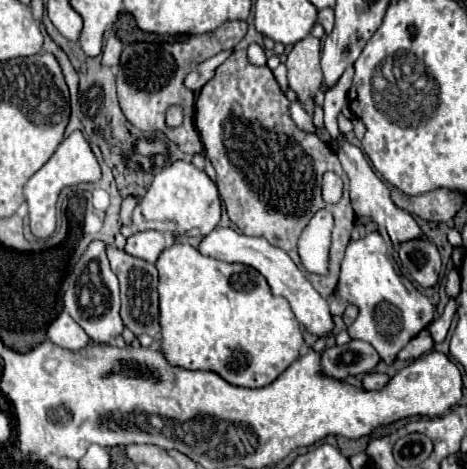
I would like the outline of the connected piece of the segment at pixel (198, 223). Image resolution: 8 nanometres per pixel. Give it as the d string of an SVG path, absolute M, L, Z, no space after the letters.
M174 162L160 170L146 194L140 200L140 206L132 214L134 226L140 230L158 230L172 236L202 238L210 234L220 220L220 198L216 184L206 176L204 170L198 170L190 162Z

